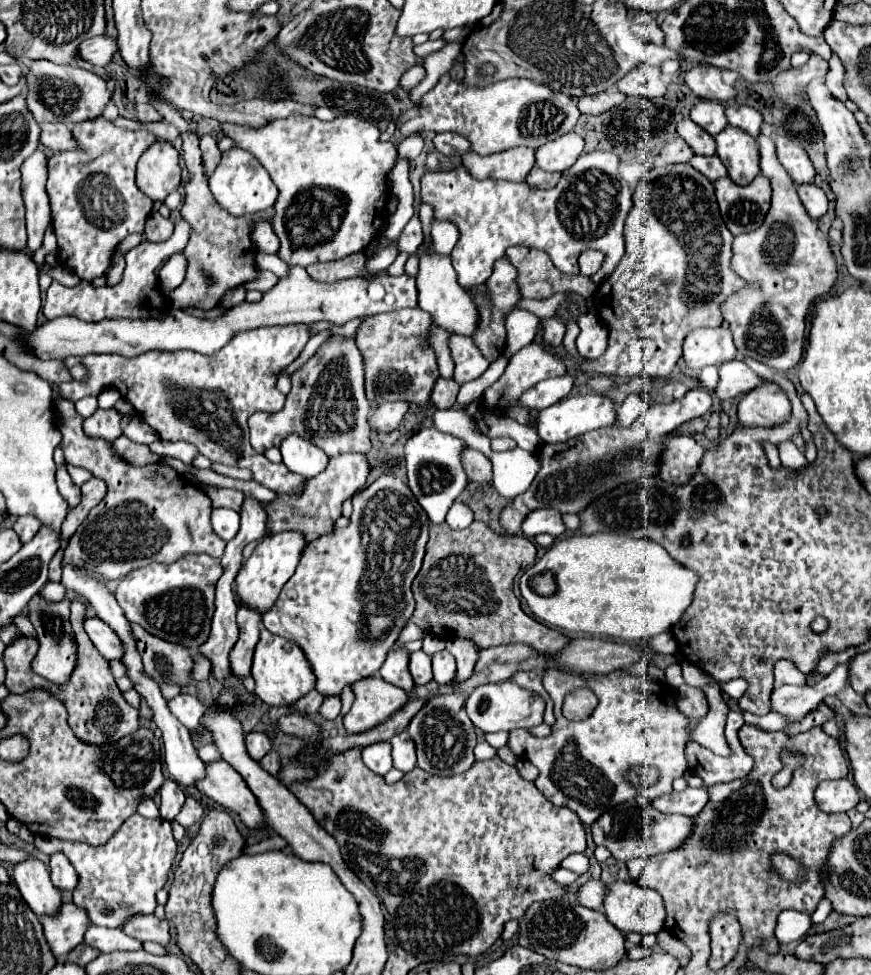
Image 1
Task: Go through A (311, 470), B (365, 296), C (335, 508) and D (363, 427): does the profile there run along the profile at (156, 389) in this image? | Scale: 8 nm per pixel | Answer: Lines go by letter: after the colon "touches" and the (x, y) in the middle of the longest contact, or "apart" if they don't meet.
A: touches (292, 471)
B: touches (186, 349)
C: touches (292, 492)
D: touches (264, 412)

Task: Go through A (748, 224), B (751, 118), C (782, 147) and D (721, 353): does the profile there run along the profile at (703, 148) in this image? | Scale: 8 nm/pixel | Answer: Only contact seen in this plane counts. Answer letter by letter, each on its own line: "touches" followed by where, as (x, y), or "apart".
A: apart
B: apart
C: apart
D: apart

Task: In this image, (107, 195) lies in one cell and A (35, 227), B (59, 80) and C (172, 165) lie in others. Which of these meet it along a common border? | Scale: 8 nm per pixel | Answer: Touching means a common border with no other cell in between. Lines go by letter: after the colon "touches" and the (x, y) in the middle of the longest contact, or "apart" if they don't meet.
A: touches (46, 189)
B: touches (89, 120)
C: touches (136, 171)

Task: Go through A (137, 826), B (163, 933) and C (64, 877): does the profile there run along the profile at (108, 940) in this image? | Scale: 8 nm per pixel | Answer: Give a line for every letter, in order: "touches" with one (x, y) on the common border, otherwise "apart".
A: touches (105, 926)
B: touches (131, 936)
C: apart

